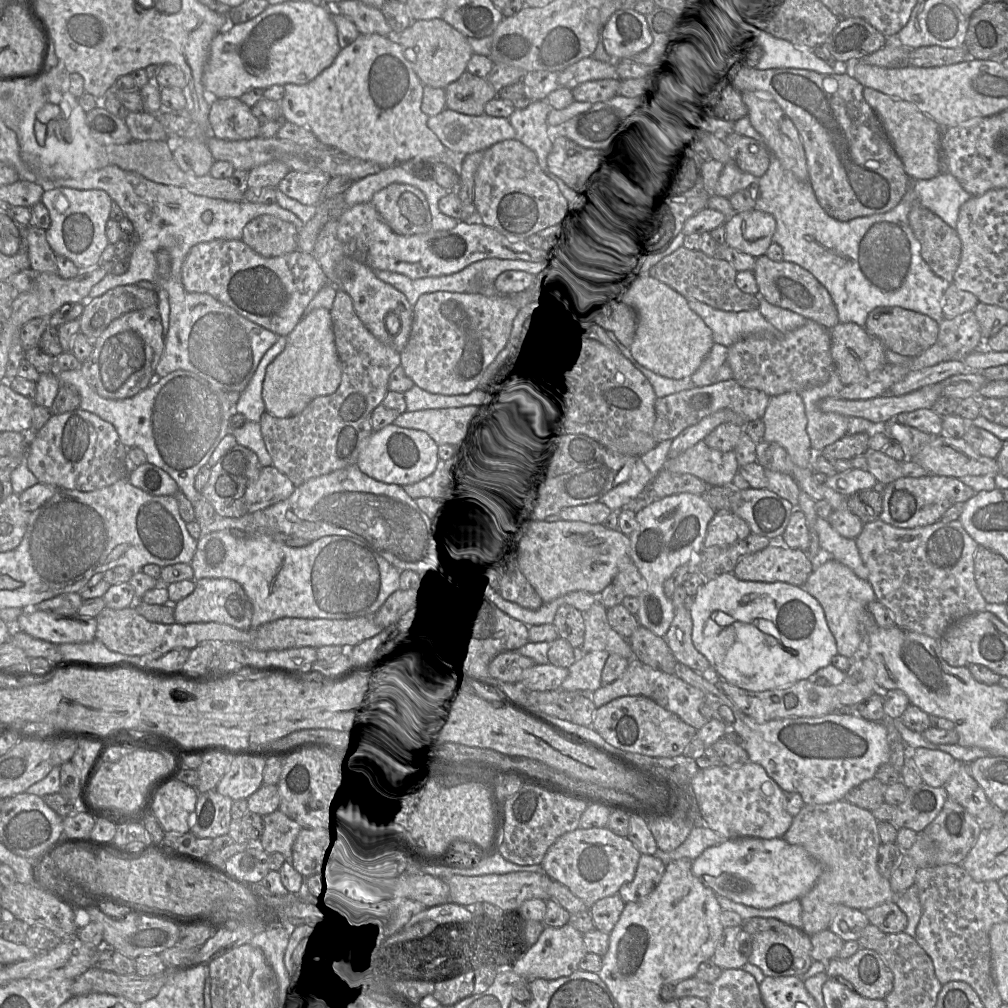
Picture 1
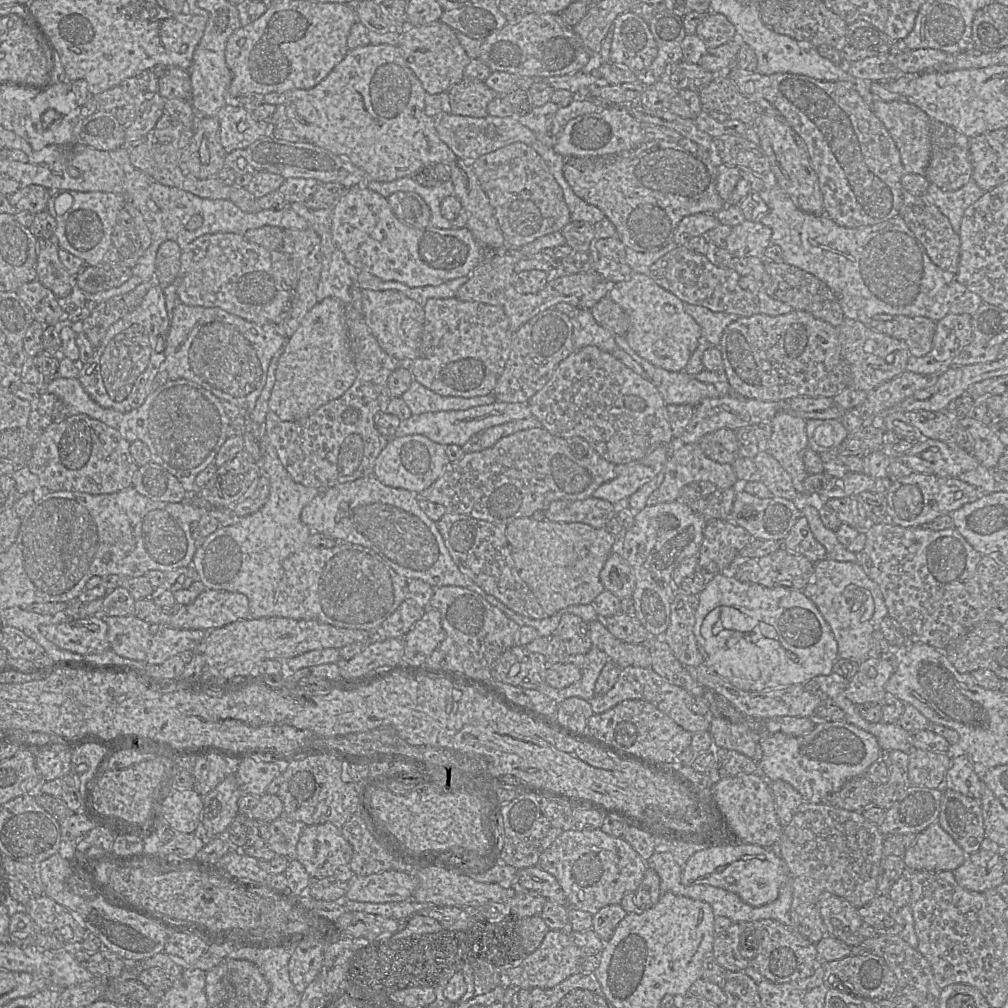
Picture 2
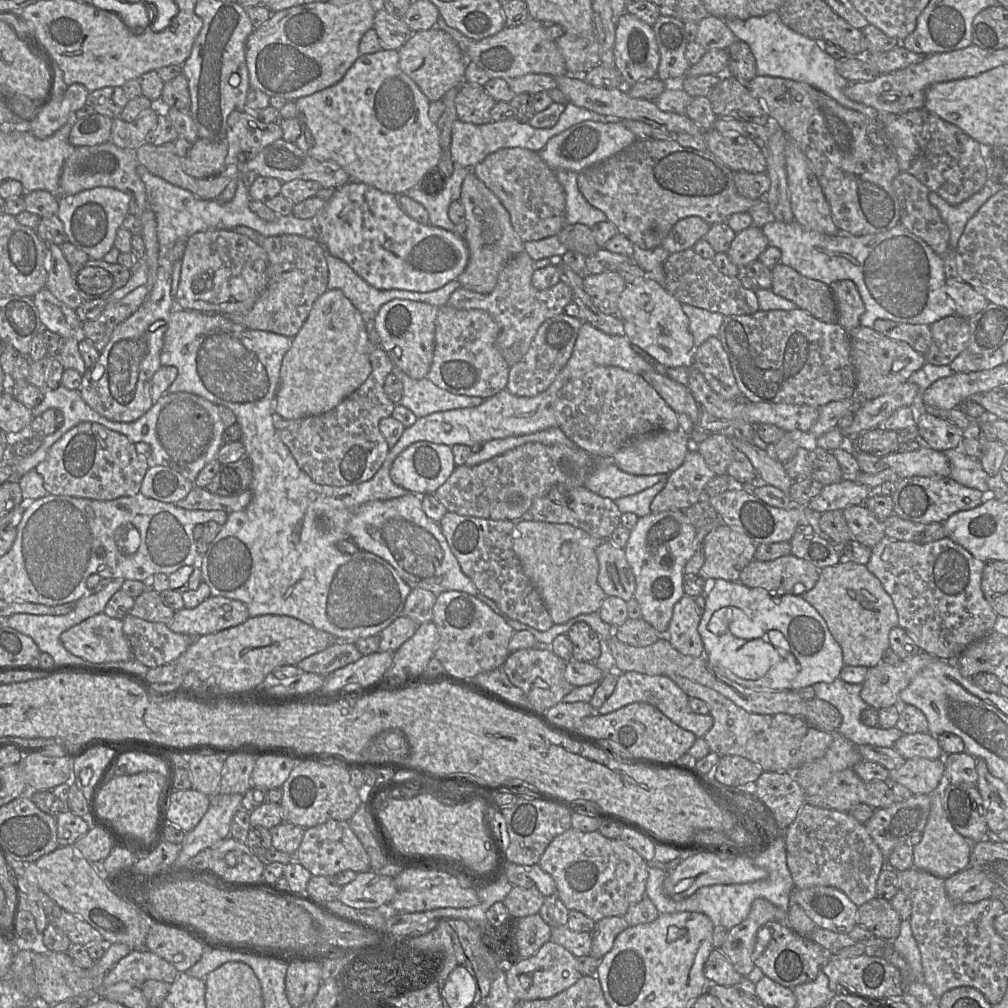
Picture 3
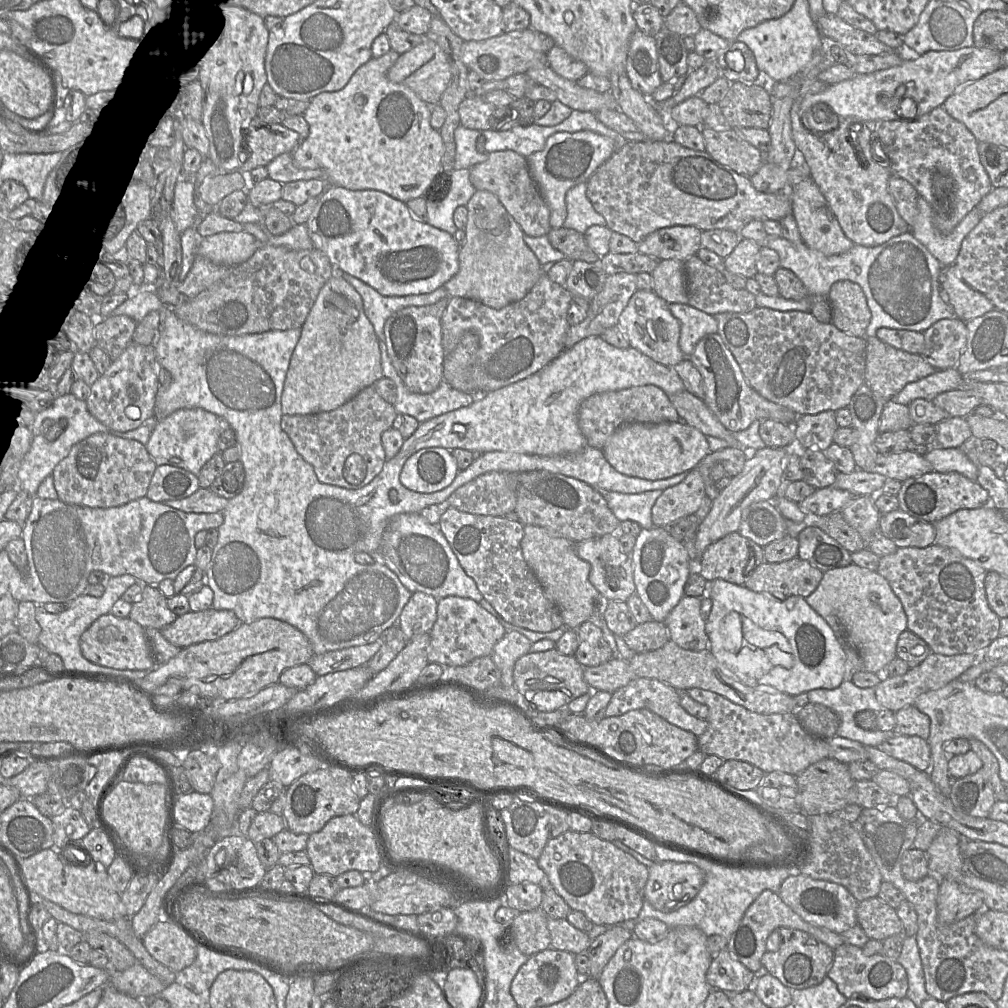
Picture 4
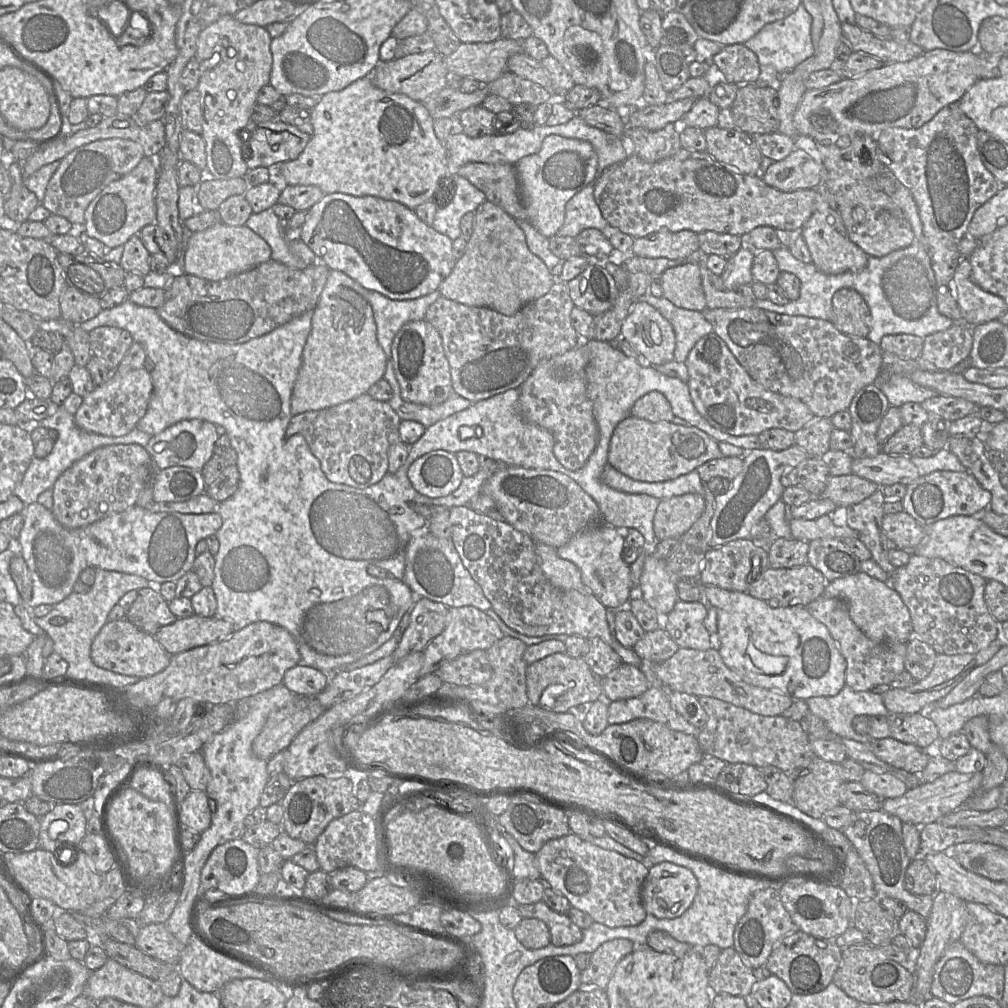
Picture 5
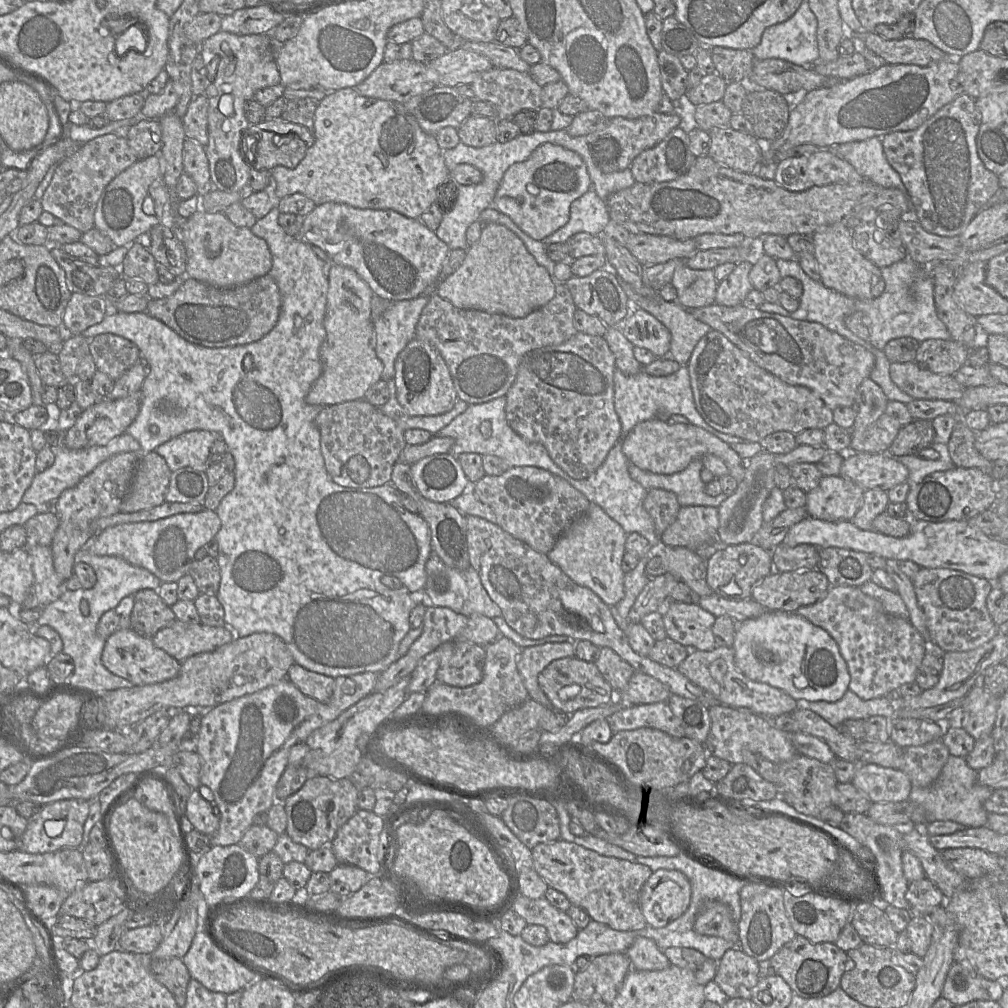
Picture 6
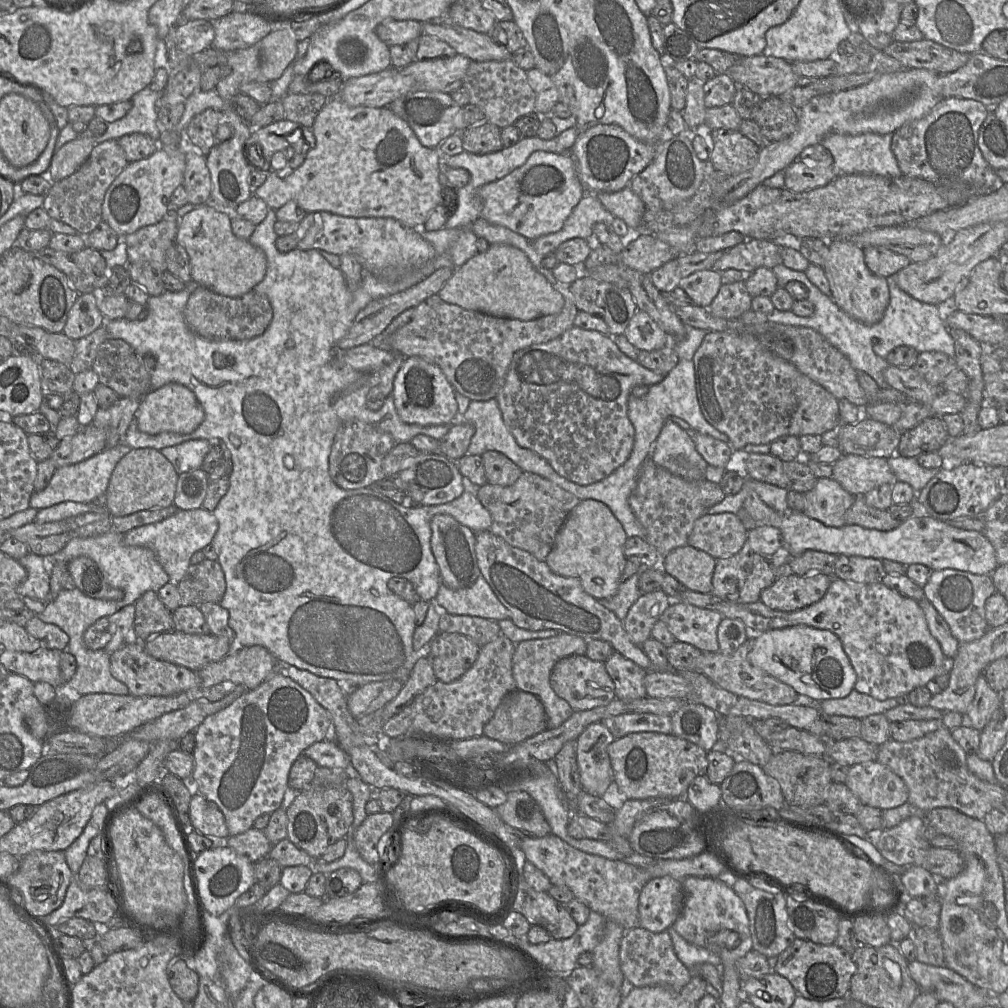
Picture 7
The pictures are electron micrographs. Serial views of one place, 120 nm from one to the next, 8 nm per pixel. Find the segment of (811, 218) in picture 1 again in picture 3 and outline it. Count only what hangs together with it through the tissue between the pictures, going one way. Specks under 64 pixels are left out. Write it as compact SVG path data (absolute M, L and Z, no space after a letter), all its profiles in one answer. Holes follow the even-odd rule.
M988 181L979 192L958 205L950 205L936 192L929 192L930 203L938 209L950 231L946 258L937 255L929 245L901 223L886 232L863 236L844 232L827 235L807 230L795 220L790 223L775 220L760 229L769 246L777 247L781 251L781 264L828 286L836 281L851 280L865 306L865 312L860 318L861 326L872 328L877 319L930 326L955 314L955 308L946 292L946 278L950 272L947 263L951 266L952 254L969 219L996 191L996 185Z

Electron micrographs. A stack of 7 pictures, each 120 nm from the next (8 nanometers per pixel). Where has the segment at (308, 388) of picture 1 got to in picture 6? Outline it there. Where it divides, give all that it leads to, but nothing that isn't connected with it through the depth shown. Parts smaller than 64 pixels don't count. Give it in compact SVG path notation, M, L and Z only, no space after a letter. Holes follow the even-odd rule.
M327 265L328 292L324 328L325 340L320 350L323 369L313 383L306 402L331 406L350 400L360 400L367 390L382 379L383 363L376 355L376 336L371 320L372 290L351 268Z

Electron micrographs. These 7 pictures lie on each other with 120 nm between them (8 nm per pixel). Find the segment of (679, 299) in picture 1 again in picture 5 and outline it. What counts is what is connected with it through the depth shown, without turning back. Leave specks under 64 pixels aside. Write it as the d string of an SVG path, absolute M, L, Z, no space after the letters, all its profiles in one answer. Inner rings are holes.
M637 301L624 320L620 337L630 343L652 366L674 360L675 332L653 306Z

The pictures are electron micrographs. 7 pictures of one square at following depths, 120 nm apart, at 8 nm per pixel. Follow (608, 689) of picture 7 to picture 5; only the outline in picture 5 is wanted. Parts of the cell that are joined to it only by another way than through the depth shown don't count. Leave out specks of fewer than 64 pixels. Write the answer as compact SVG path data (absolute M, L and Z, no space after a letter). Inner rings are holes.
M555 653L527 666L526 685L529 704L564 713L583 703L604 699L600 679L583 658L573 658L566 653Z

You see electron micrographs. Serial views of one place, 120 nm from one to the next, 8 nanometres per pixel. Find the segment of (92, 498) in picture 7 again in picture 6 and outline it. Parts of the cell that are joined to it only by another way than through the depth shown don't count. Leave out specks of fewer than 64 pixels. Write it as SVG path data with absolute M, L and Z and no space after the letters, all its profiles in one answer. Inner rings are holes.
M59 433L58 443L51 449L55 455L53 465L43 472L35 474L31 485L23 494L21 500L25 504L33 504L39 509L45 509L54 504L64 490L77 485L83 477L111 456L122 452L141 453L140 443L128 433L115 437L105 445L96 445L84 449L67 448L64 443L64 433Z

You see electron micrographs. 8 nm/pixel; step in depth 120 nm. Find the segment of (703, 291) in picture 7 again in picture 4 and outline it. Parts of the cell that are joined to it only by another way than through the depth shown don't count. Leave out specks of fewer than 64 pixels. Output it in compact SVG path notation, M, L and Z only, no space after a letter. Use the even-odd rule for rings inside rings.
M659 260L651 276L653 291L668 304L688 304L684 261Z

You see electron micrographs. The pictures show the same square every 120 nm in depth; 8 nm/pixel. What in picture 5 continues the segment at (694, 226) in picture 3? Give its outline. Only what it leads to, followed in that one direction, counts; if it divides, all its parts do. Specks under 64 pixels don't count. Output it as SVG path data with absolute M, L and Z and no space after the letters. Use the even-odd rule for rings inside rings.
M660 229L644 237L634 238L632 253L645 258L680 259L699 249L697 233L691 230L671 232Z

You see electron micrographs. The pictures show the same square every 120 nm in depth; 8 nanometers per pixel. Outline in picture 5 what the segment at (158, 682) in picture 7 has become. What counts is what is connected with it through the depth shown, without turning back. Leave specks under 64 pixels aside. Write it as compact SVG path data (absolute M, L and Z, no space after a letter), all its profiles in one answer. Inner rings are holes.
M126 618L107 621L91 644L91 659L95 665L103 669L145 678L160 673L170 663L171 655L160 645L154 635L148 634Z

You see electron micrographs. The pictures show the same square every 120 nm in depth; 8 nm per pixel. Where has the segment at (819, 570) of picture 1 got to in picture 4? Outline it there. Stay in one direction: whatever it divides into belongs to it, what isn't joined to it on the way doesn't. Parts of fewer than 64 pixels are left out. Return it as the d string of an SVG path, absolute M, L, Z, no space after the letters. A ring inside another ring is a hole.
M853 563L823 572L820 584L805 600L832 627L843 649L844 645L850 645L858 652L863 662L863 671L881 674L885 666L896 657L897 640L907 629L907 617L901 601L887 580L877 572Z

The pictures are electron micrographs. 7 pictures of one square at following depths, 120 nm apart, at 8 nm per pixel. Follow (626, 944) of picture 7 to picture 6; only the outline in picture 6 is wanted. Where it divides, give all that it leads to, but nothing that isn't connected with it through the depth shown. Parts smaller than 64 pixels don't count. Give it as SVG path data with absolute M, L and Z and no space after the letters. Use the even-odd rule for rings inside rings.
M638 937L625 951L635 970L659 971L668 968L671 963L657 944L649 938Z

